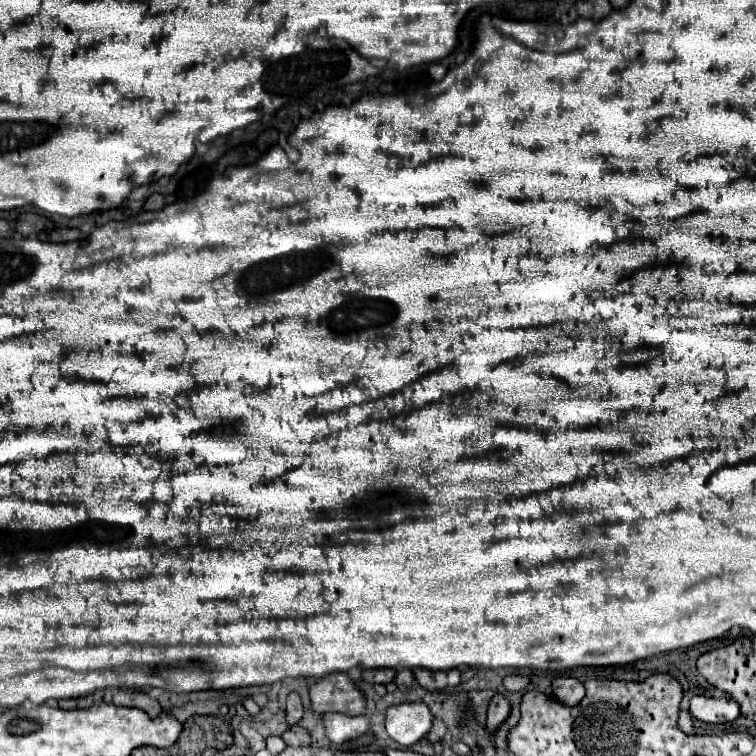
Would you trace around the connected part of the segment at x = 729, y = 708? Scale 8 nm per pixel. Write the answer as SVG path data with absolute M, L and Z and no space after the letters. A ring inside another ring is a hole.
M694 696L690 700L690 714L702 722L720 724L732 722L740 716L740 706L736 700L724 698L708 698L708 696Z

